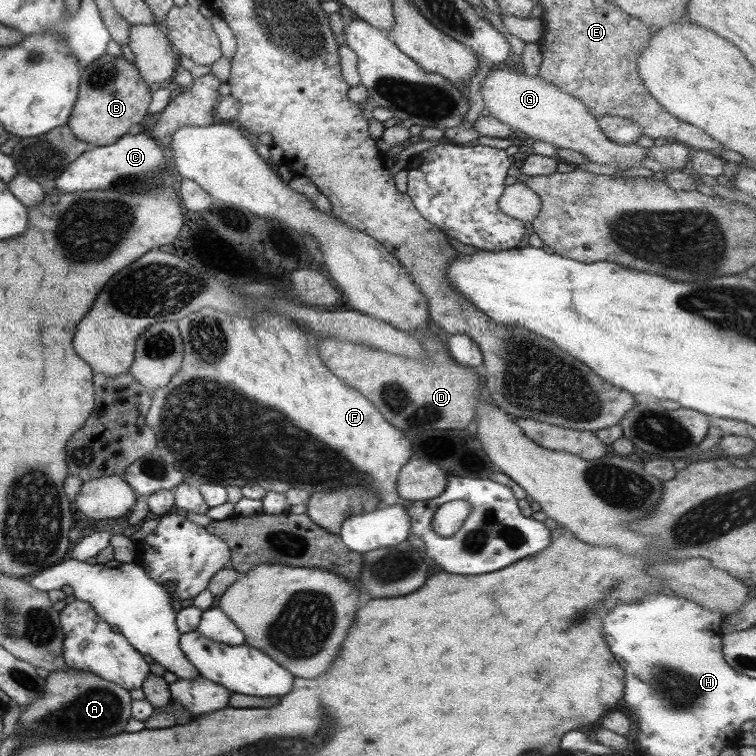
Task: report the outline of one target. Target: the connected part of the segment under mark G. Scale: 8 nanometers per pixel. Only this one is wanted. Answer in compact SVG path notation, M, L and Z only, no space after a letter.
M491 67L481 83L480 95L488 114L499 122L523 132L529 138L547 142L555 146L554 148L569 148L579 152L588 162L618 166L615 175L625 175L628 167L639 166L640 160L648 156L647 147L635 143L618 145L607 140L598 127L597 119L589 114L583 103L561 92L553 84L541 80L537 75L527 76Z

